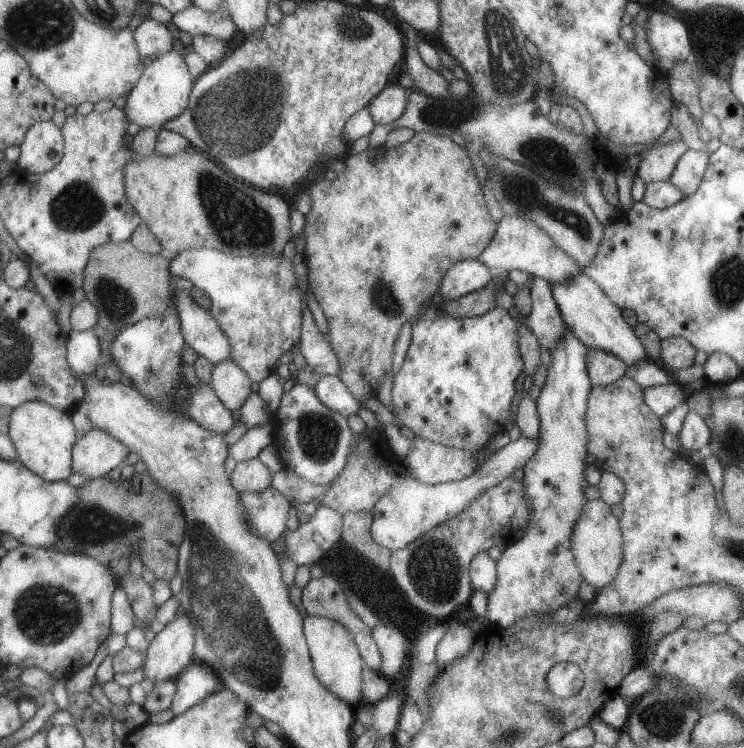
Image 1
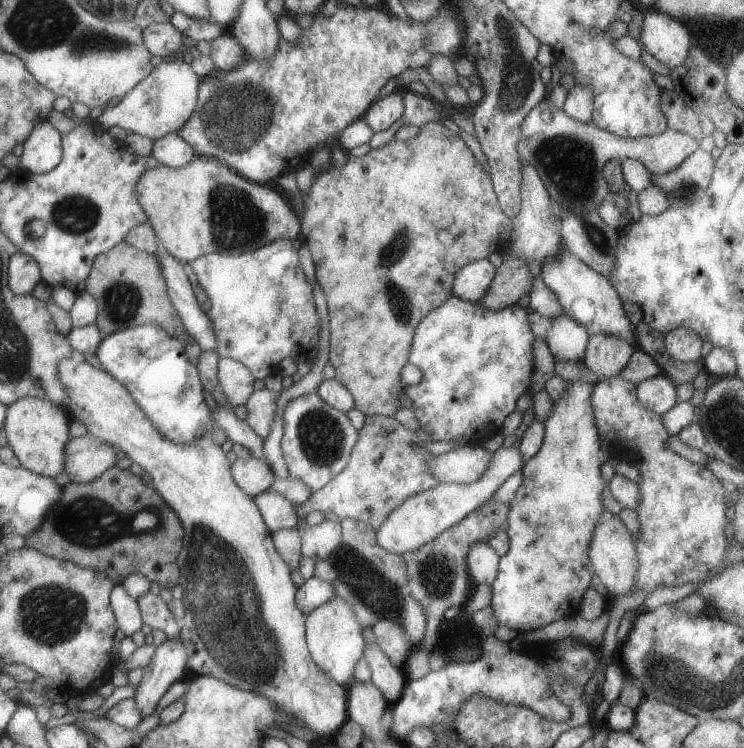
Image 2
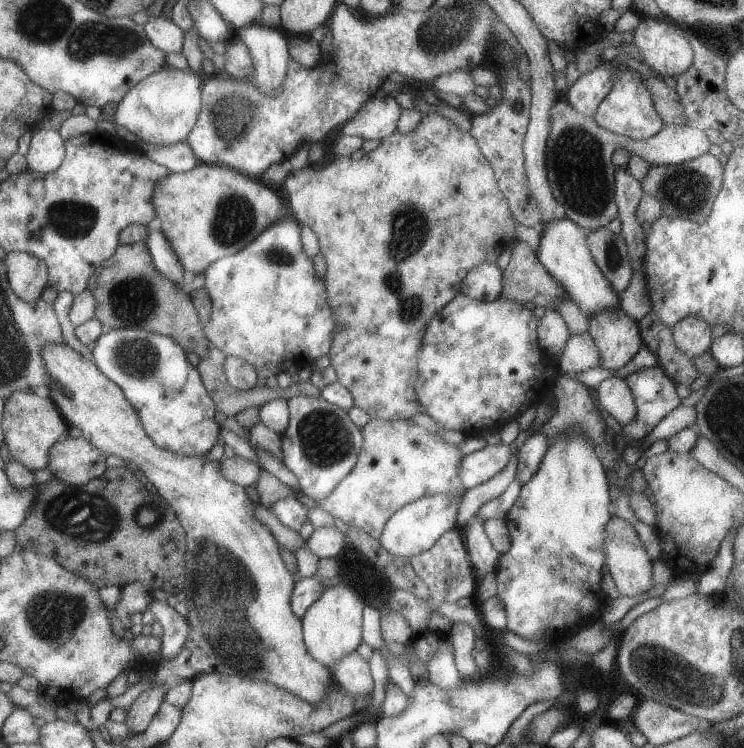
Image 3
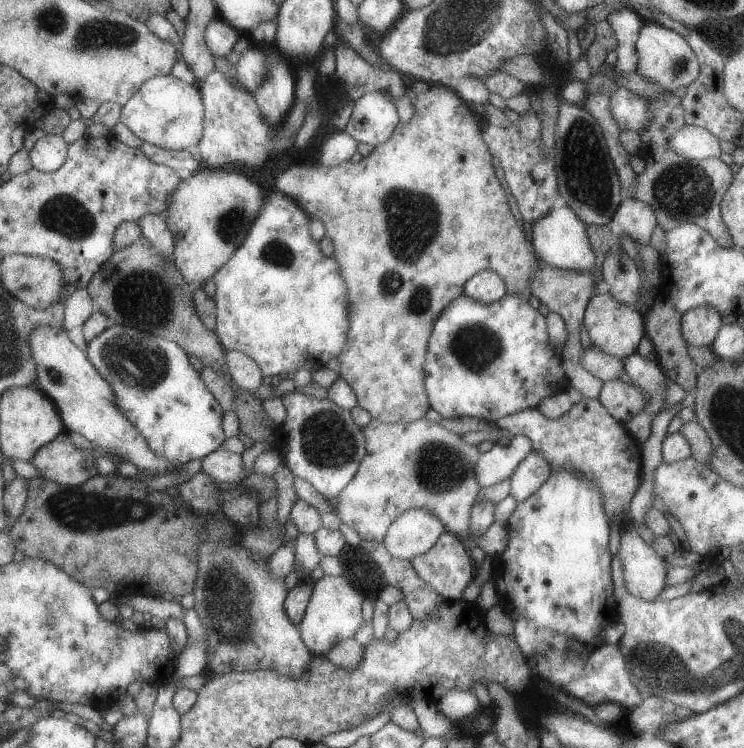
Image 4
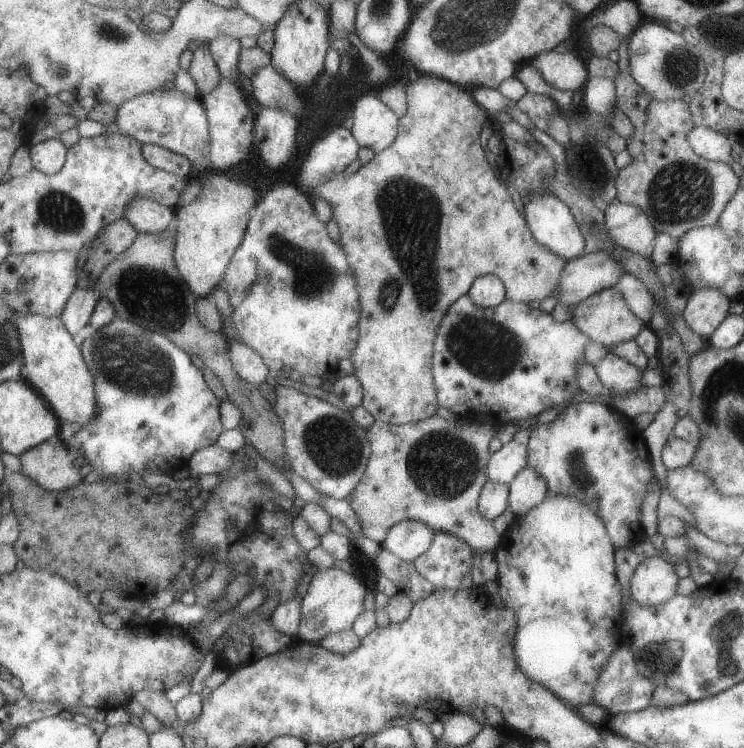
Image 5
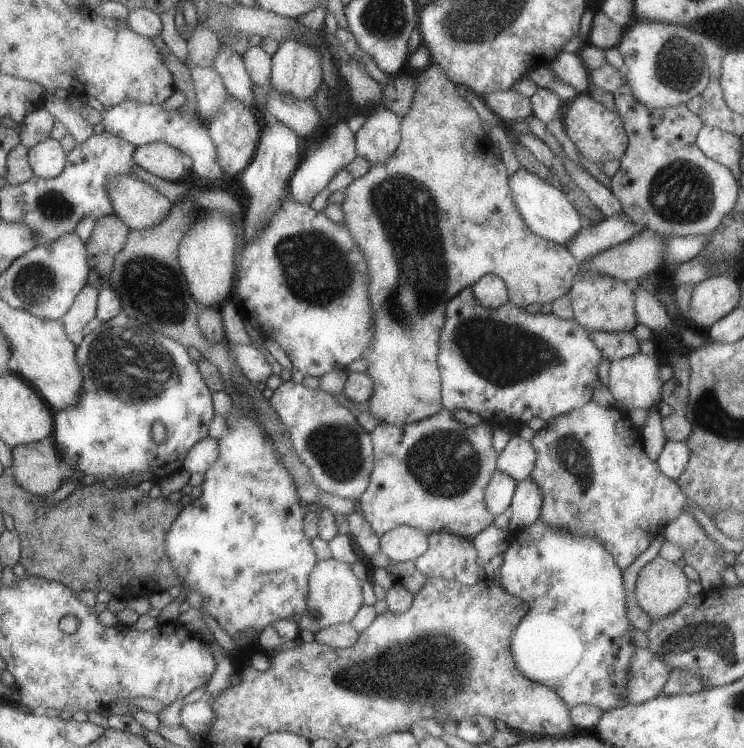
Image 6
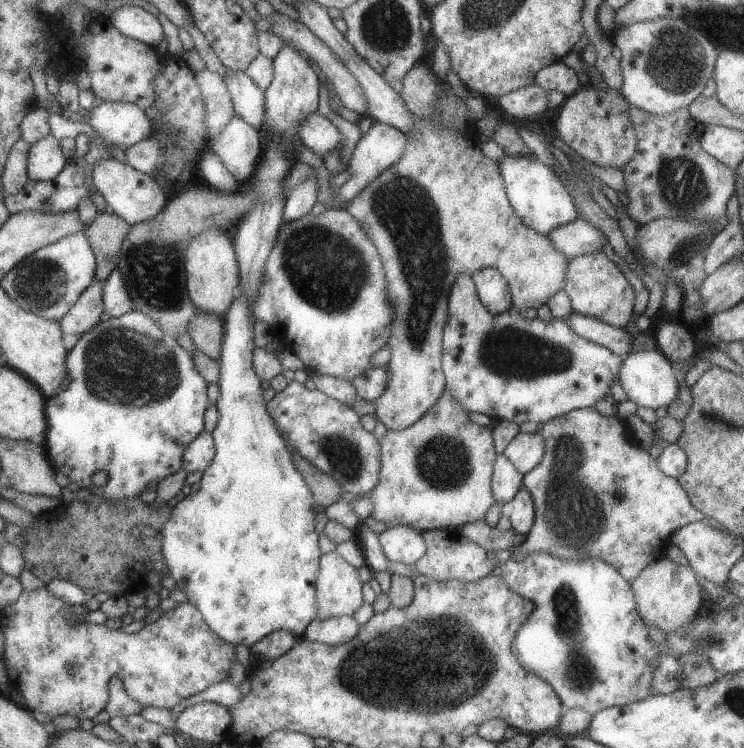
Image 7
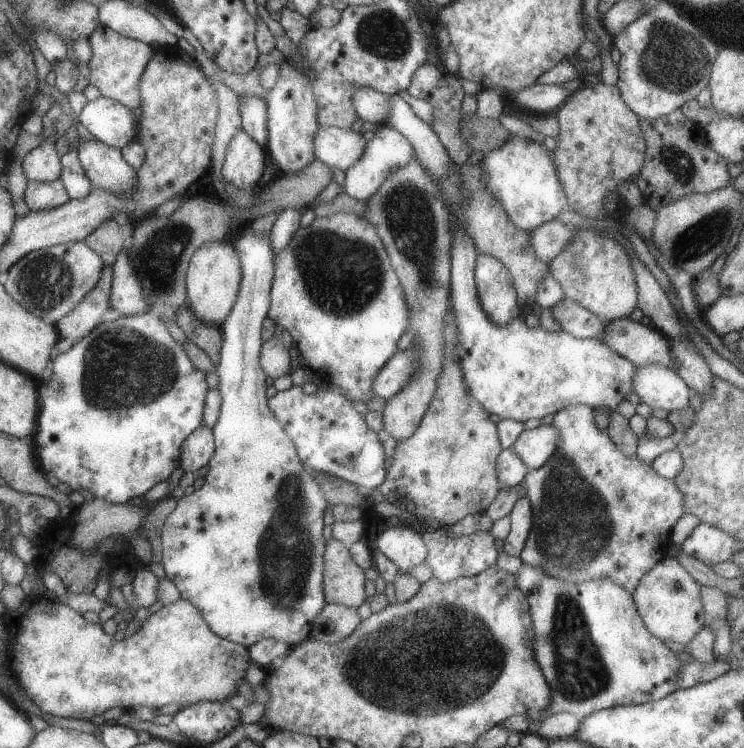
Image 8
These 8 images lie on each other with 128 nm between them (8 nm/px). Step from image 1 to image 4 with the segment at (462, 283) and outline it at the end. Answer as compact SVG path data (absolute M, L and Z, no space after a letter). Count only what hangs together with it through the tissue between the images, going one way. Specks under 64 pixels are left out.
M482 270L468 278L463 294L478 302L492 304L501 300L507 294L507 289L500 274L492 270Z

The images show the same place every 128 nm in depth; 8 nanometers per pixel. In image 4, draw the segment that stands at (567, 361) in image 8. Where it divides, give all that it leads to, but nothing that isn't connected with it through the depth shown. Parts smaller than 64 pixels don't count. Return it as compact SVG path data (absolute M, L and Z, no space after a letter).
M506 294L501 300L492 302L492 304L484 304L473 300L470 296L461 295L452 300L440 317L436 320L432 328L432 335L428 340L428 352L426 352L426 362L424 362L424 390L428 396L430 407L442 415L443 423L447 420L461 420L463 417L476 417L481 421L497 423L500 418L518 413L522 410L536 409L540 400L553 396L558 392L567 390L570 385L566 377L566 372L562 368L562 356L558 348L554 348L548 340L548 332L546 332L546 317L540 314L539 310L535 310L530 306L526 296L518 294Z

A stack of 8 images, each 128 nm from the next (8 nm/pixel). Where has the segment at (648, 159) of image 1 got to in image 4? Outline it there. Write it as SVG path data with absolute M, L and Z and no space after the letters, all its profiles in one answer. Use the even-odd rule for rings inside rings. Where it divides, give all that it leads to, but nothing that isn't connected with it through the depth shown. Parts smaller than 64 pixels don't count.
M561 99L553 158L556 162L558 192L566 206L585 225L606 226L614 218L624 201L620 178L610 158L610 149L602 132L602 126L584 107L583 103L570 103ZM685 125L674 132L667 142L668 150L687 159L720 159L723 150L720 140L706 128Z

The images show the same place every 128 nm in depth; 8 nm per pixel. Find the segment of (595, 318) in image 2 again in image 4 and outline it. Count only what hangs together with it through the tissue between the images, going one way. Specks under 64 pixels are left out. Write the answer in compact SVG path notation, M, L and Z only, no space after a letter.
M568 206L550 210L540 220L536 220L532 226L535 253L546 265L572 272L586 272L586 270L601 272L601 267L596 262L590 238L588 238L588 228Z

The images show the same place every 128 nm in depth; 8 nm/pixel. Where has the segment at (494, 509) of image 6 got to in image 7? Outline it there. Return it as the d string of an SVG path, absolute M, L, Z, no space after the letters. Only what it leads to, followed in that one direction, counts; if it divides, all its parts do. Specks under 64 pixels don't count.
M500 454L493 467L491 481L492 496L495 502L500 502L507 509L511 500L523 487L523 475L516 470L516 466Z

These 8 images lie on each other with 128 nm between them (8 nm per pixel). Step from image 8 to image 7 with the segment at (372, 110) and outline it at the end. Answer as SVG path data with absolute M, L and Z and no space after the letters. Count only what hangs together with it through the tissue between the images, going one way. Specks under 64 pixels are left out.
M274 12L274 14L270 14L268 17L270 17L270 31L274 32L274 34L282 40L283 44L285 44L285 41L292 43L298 50L306 52L314 62L317 62L322 72L328 78L328 82L332 83L334 94L338 94L340 104L365 117L368 108L366 108L366 98L364 98L364 92L362 92L358 80L356 80L352 72L342 64L340 58L330 50L329 46L318 38L306 24L303 24L299 20L292 20L288 18L288 16L278 14L278 12Z

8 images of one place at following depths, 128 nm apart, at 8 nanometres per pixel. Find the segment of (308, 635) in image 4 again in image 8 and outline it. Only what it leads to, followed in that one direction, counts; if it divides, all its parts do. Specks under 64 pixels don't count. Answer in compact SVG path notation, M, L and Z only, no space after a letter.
M336 538L327 540L323 588L326 603L358 609L367 602L364 570L352 560L348 547Z

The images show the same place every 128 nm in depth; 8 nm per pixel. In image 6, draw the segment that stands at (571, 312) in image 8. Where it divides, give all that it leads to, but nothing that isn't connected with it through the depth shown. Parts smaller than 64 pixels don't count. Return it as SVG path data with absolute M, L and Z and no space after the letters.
M588 330L590 338L601 354L612 362L636 356L640 353L639 341L631 332L592 332Z

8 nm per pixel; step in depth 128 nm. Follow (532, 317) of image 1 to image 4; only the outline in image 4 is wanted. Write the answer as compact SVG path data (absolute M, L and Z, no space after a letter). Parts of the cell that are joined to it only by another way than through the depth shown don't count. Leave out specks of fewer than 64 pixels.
M594 346L584 348L582 366L584 370L588 370L593 376L600 378L602 383L619 379L618 376L625 370L623 360L614 358L614 356L608 355Z

